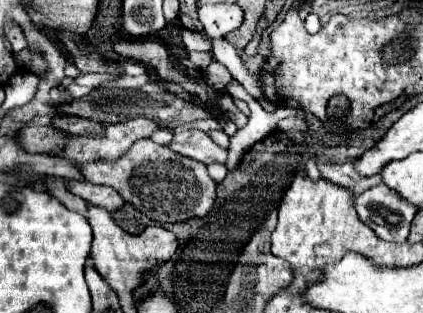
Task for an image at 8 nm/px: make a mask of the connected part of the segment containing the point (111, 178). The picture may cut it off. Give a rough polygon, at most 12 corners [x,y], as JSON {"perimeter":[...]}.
{"perimeter":[[149,139],[81,165],[163,225],[205,217],[203,163]]}

